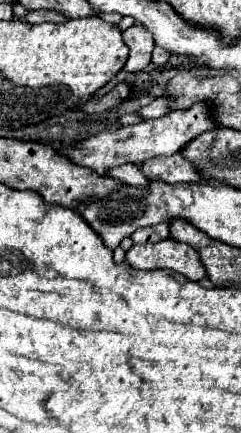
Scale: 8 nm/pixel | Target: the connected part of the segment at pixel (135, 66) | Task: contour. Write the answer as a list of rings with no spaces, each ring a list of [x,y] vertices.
[[[136,23],[130,29],[126,29],[122,33],[122,37],[124,37],[124,43],[130,49],[130,55],[128,55],[128,61],[126,61],[124,69],[132,71],[132,73],[146,69],[146,65],[150,63],[152,49],[154,49],[152,35],[148,35],[148,31],[144,31],[144,25]]]

